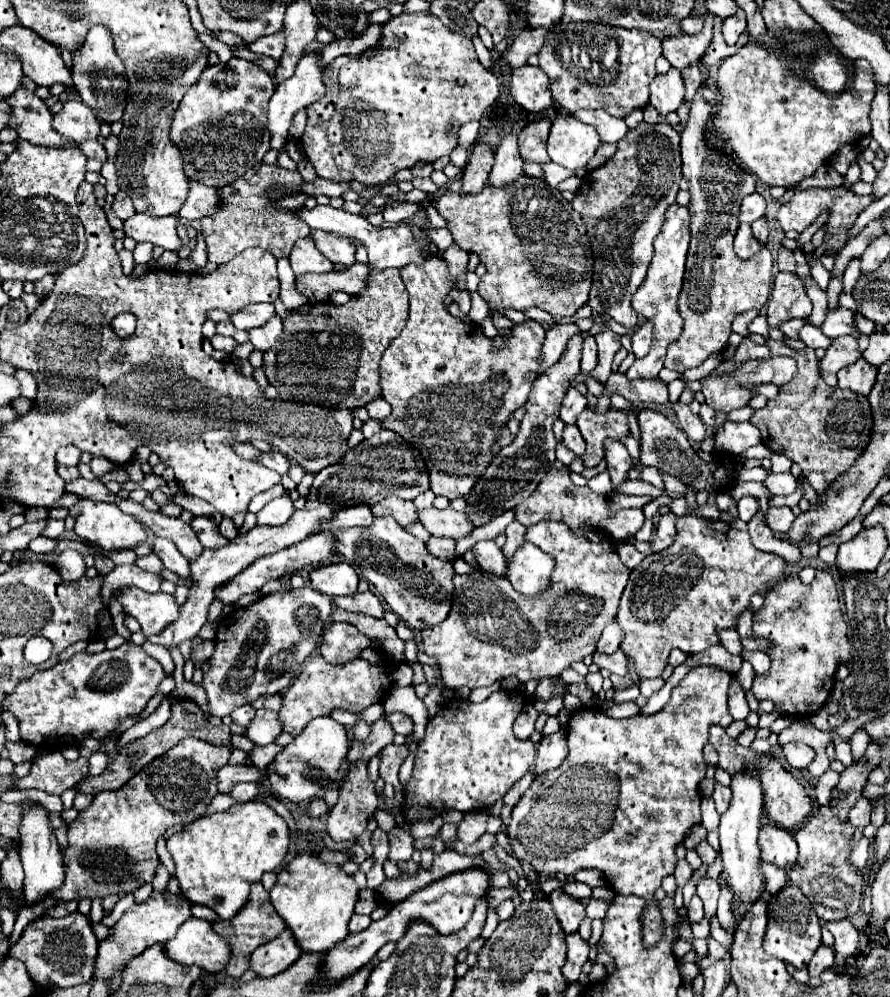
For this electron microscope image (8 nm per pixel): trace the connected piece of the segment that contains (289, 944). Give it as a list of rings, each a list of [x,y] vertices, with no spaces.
[[[284,930],[278,938],[252,952],[250,970],[254,970],[254,974],[260,978],[272,978],[290,968],[300,954],[302,950],[298,948],[292,932]]]

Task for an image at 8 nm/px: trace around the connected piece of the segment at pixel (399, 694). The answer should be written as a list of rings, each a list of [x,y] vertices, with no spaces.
[[[414,686],[392,688],[392,692],[384,700],[384,712],[386,714],[404,712],[404,714],[412,716],[412,720],[414,720],[414,736],[418,738],[418,742],[422,740],[422,736],[424,736],[424,720],[428,720],[428,710],[426,710],[424,702],[416,696]]]

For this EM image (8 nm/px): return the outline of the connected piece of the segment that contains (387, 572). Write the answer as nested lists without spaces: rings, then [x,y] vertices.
[[[390,516],[376,518],[374,524],[368,528],[338,530],[338,532],[334,532],[334,536],[338,540],[338,552],[344,556],[344,560],[358,572],[360,578],[368,580],[376,588],[376,592],[392,608],[392,612],[400,618],[400,622],[404,622],[412,630],[424,630],[426,626],[436,626],[436,624],[444,622],[444,618],[448,616],[448,612],[452,608],[450,598],[454,592],[454,584],[452,584],[454,570],[452,570],[450,562],[432,556],[428,552],[428,548],[424,548],[422,540],[414,538],[404,526],[396,524],[396,520],[392,520]]]

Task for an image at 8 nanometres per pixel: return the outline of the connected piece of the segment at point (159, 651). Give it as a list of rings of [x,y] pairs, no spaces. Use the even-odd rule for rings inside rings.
[[[148,640],[142,644],[142,648],[149,656],[155,658],[162,665],[166,676],[173,675],[175,664],[166,648],[160,645],[149,643]]]

